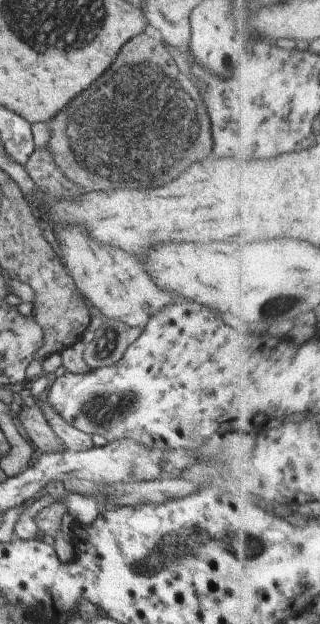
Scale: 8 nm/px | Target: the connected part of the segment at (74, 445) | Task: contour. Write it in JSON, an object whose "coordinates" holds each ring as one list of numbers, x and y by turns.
{"coordinates":[[41,401,40,407,48,420,53,432,57,434,58,438,61,440,65,449,69,449,75,452,85,452,93,447,93,440,91,435,75,428,68,422,65,422,53,408,48,401]]}

